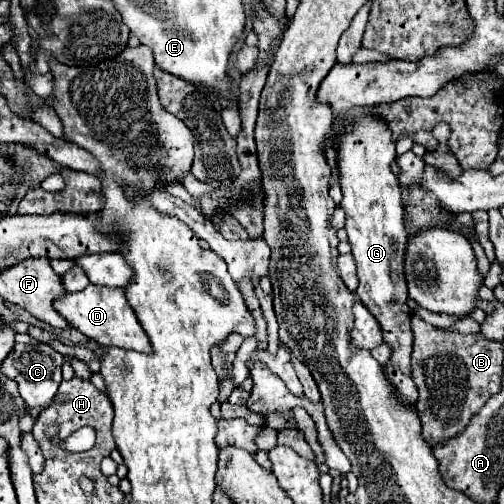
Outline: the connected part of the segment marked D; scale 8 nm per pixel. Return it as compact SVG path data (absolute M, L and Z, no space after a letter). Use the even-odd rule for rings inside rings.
M88 285L82 291L76 293L64 293L54 301L54 309L80 333L84 333L88 339L94 339L102 345L116 345L122 349L134 349L134 351L150 351L150 341L140 327L134 309L130 309L124 289L104 287L104 285Z

